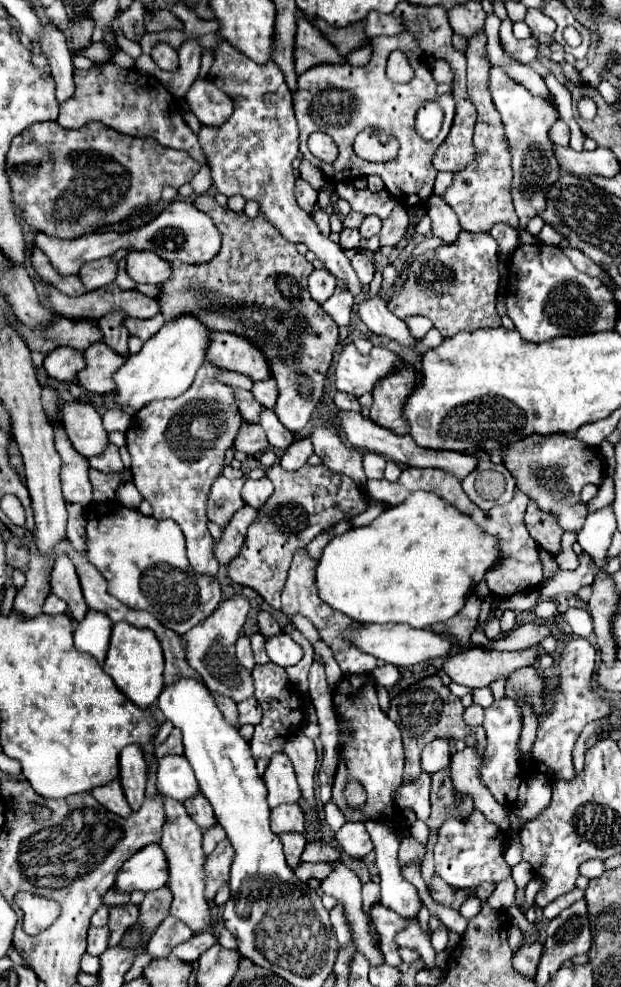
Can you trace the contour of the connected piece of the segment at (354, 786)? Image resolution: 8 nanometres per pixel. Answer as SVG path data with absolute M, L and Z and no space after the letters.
M350 780L344 788L344 798L348 802L350 808L362 808L362 804L366 804L366 792L362 788L362 784L358 784L356 780Z

